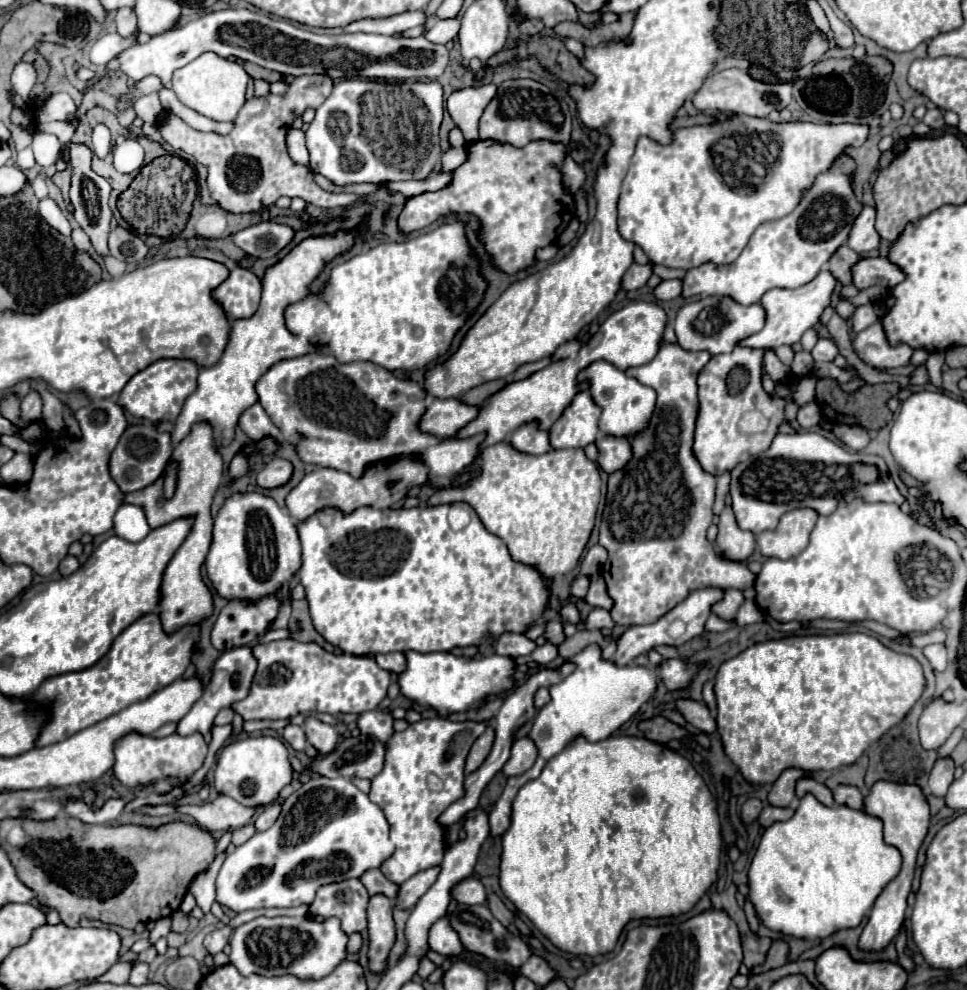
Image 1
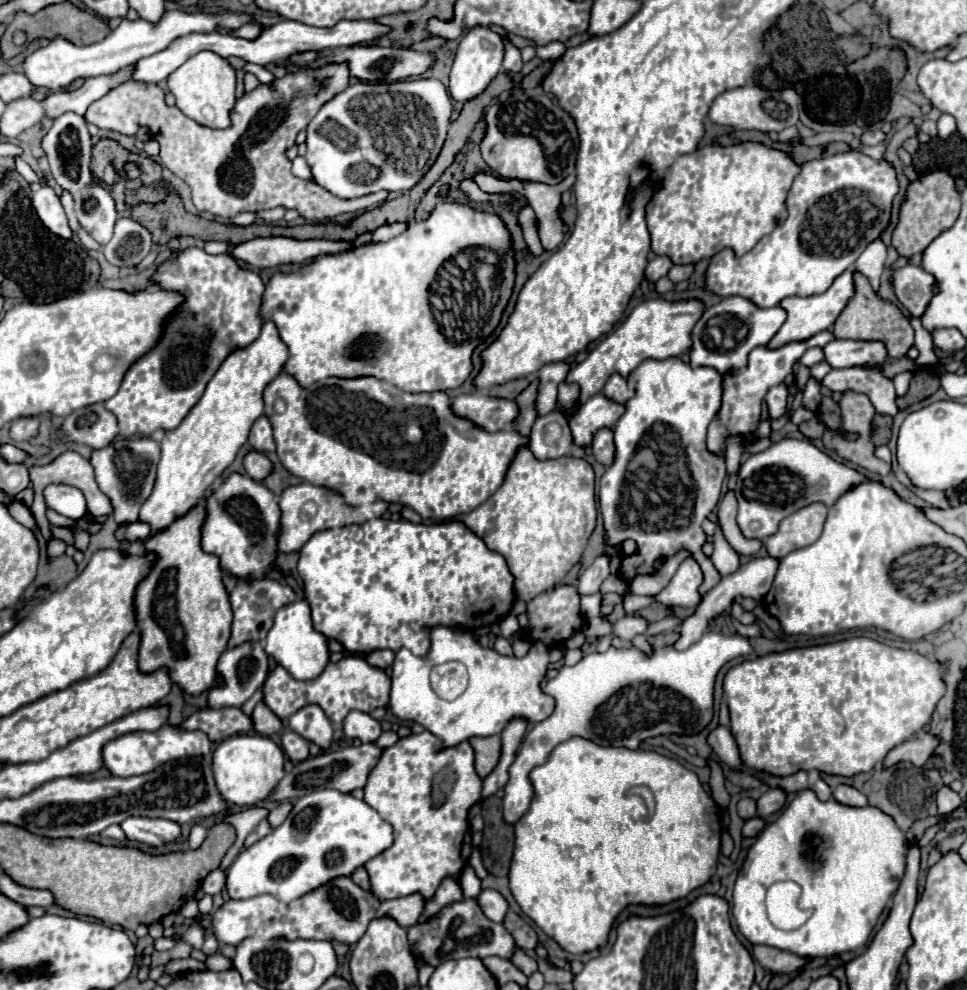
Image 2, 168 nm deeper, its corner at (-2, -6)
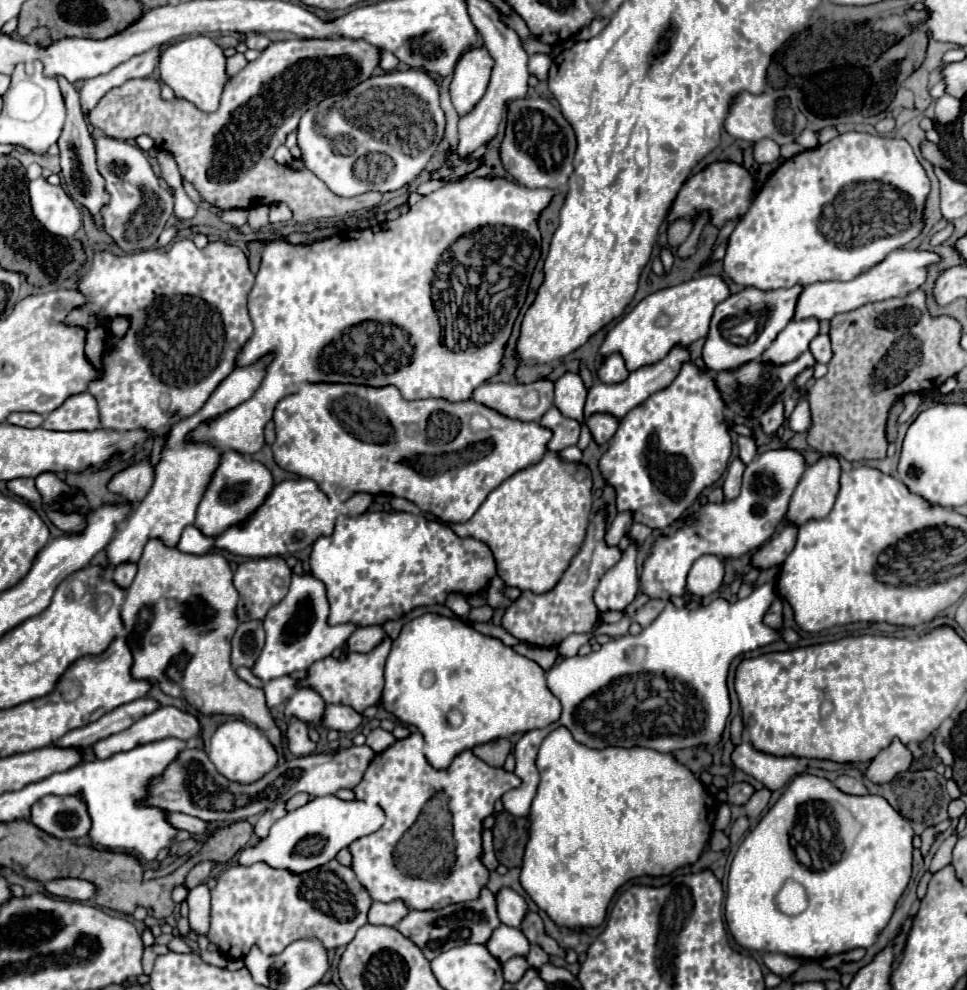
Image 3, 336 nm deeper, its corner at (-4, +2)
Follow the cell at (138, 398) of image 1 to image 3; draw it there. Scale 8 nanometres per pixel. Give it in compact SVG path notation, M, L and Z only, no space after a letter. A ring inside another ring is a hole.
M179 240L169 248L153 248L127 256L97 252L93 256L89 274L83 276L79 286L89 300L85 308L77 308L67 316L67 324L87 328L85 354L95 364L105 366L105 376L89 384L89 392L99 404L103 428L117 432L137 428L159 430L195 414L217 388L217 384L235 368L237 354L253 334L253 324L247 314L247 296L253 284L255 274L249 270L247 256L237 246L227 242L209 242L209 246L201 250L193 244L193 240ZM117 314L129 316L131 328L115 352L109 352L107 358L101 358L105 354L107 334L97 326L95 318L111 318Z

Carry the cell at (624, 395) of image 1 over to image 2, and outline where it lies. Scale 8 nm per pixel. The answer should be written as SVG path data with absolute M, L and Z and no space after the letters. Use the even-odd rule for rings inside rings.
M611 376L603 388L603 394L613 402L625 404L633 396L633 390L627 386L627 380L623 376Z

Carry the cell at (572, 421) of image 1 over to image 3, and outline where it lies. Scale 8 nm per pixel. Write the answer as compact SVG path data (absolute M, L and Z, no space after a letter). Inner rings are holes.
M677 346L669 352L669 356L657 364L651 364L651 366L645 366L645 368L639 368L637 372L631 372L629 378L621 384L603 384L603 382L597 382L589 388L589 394L587 394L587 404L585 404L585 418L593 416L593 414L611 414L615 418L623 418L629 410L633 410L637 404L645 402L653 392L669 386L673 382L673 378L677 376L679 372L679 366L689 360L689 352L687 348L683 346Z

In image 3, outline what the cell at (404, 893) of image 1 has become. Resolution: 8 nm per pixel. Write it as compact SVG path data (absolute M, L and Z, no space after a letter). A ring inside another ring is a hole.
M393 900L393 902L373 902L369 910L369 922L371 924L383 924L383 926L397 926L407 914L409 906L403 900Z

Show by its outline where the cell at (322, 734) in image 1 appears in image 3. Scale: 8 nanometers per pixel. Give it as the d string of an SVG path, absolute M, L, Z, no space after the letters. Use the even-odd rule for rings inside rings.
M297 688L295 694L285 704L285 714L297 718L305 724L321 724L325 714L325 700L311 688Z

